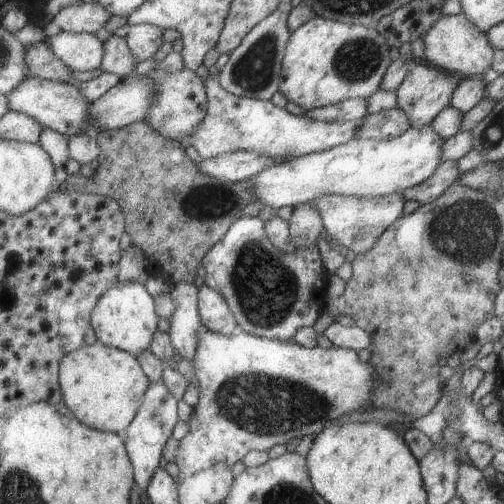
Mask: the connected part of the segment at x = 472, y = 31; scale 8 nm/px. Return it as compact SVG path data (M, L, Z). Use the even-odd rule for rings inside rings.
M463 12L444 16L444 18L441 16L440 20L428 30L423 42L426 61L440 70L472 78L472 76L483 76L486 70L492 66L493 46L486 33L477 29Z

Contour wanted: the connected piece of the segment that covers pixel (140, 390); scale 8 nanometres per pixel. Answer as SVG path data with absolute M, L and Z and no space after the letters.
M100 342L66 354L60 362L59 381L63 403L82 424L121 435L136 418L150 383L137 357Z

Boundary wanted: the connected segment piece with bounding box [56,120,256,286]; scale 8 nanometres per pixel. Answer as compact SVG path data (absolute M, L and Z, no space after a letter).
M136 121L119 129L101 130L94 134L100 146L100 162L98 172L91 177L80 173L69 176L57 184L56 190L70 193L88 193L102 195L116 200L125 214L125 230L131 236L132 245L147 258L146 273L160 277L169 285L194 284L197 267L203 264L206 253L230 226L242 216L244 208L256 200L254 188L249 179L238 182L222 182L218 178L210 178L198 170L197 161L186 155L186 146L177 140L164 138L146 121Z

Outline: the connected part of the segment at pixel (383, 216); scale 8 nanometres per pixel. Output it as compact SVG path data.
M402 193L389 194L383 197L358 198L356 196L344 196L336 194L322 195L308 204L312 204L322 217L323 226L326 229L328 240L342 250L352 250L354 254L368 252L384 229L392 226L397 218L404 212L404 204L407 200L402 198Z

